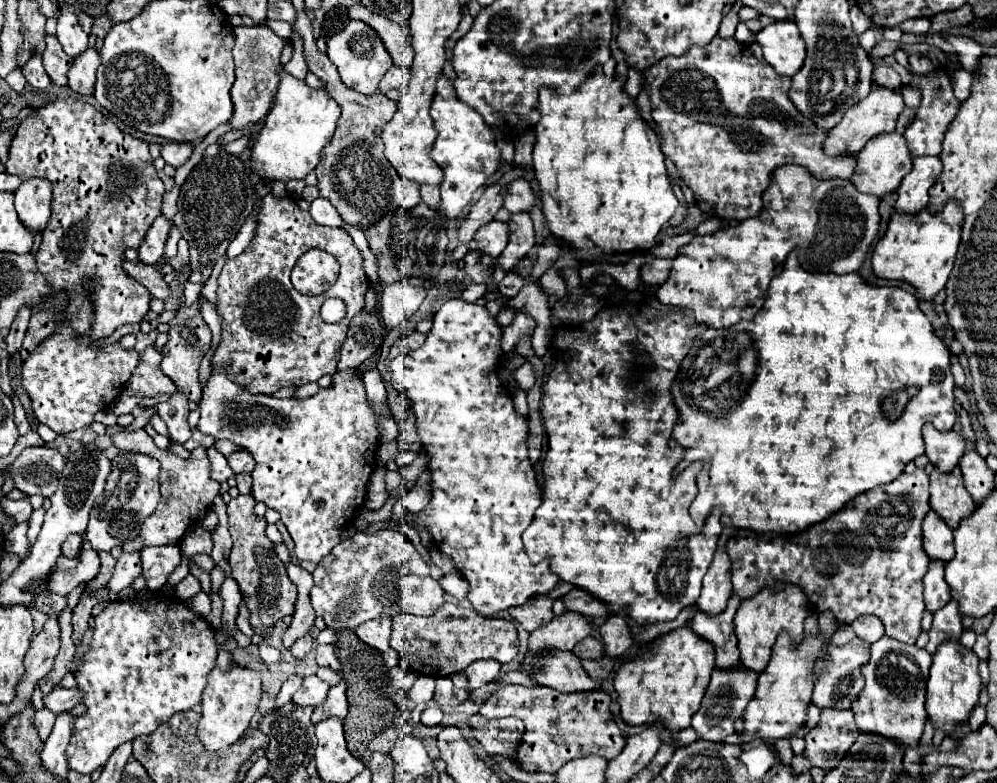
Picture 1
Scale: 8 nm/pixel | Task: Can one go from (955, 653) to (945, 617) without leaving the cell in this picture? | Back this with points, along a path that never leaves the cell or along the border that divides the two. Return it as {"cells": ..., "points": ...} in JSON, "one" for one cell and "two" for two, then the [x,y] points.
{"cells":"two","points":[[932,655],[936,653],[936,650],[944,642],[947,642],[951,639],[959,639]]}

